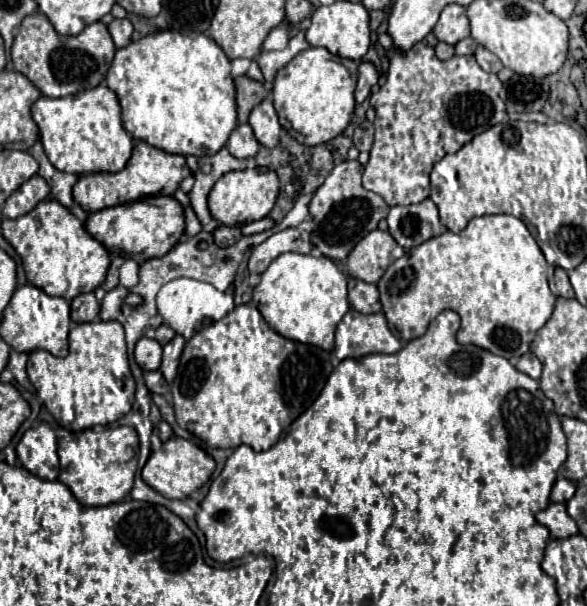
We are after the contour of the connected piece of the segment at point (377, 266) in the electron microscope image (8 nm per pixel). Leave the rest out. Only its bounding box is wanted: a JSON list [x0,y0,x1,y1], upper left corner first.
[344,230,404,284]

